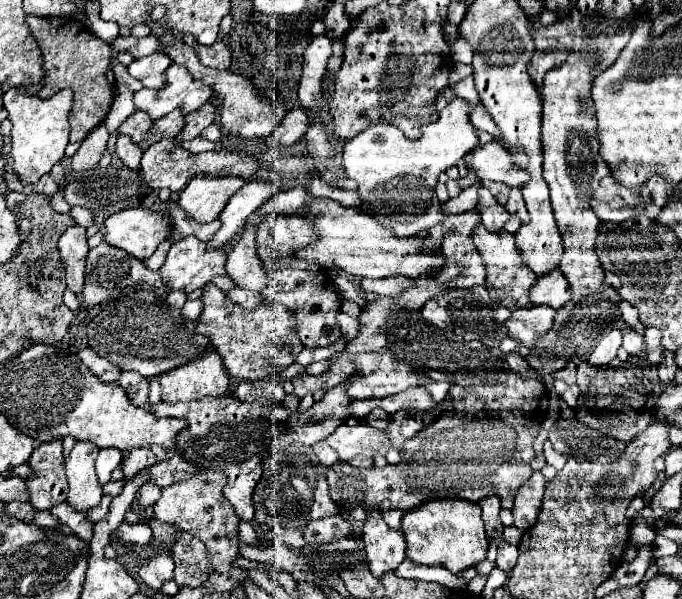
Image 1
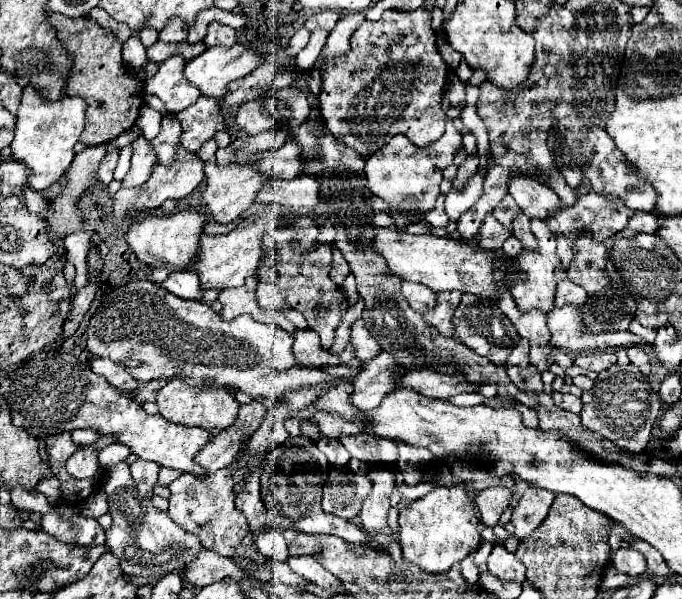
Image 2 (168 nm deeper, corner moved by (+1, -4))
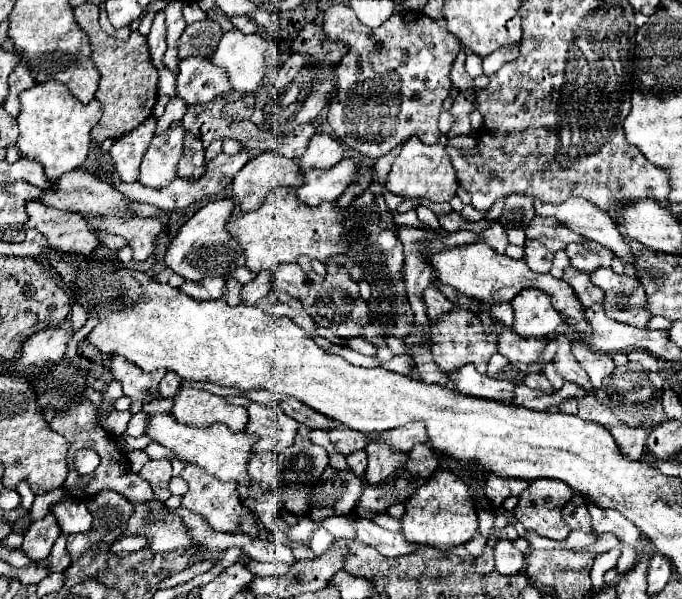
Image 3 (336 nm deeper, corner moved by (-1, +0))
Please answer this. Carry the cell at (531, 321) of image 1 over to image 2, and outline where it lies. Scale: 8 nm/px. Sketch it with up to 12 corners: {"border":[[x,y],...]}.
{"border":[[581,306],[547,316],[551,344],[573,352],[647,344],[623,332],[593,334]]}

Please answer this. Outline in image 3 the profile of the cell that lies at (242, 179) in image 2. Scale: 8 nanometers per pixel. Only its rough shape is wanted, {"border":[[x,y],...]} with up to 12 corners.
{"border":[[267,150],[237,172],[241,212],[265,194],[301,184],[295,160]]}

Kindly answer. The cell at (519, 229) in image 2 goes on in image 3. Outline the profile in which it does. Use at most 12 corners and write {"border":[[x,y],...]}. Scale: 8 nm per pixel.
{"border":[[525,240],[525,262],[535,272],[549,272],[553,252],[537,240]]}

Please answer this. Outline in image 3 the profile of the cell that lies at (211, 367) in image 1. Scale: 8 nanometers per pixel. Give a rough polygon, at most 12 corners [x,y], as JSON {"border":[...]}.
{"border":[[181,386],[171,414],[177,422],[227,424],[243,432],[247,410],[205,390]]}

